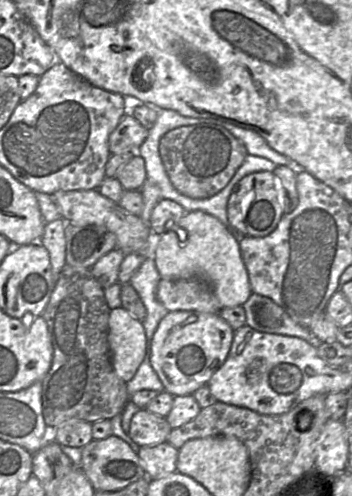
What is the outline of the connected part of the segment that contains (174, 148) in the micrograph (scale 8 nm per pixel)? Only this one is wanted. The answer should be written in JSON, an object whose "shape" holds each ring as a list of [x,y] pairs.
{"shape":[[[203,121],[196,125],[174,128],[160,140],[159,154],[168,177],[173,186],[185,196],[208,198],[215,195],[228,184],[248,155],[243,143],[219,122],[221,121]]]}

